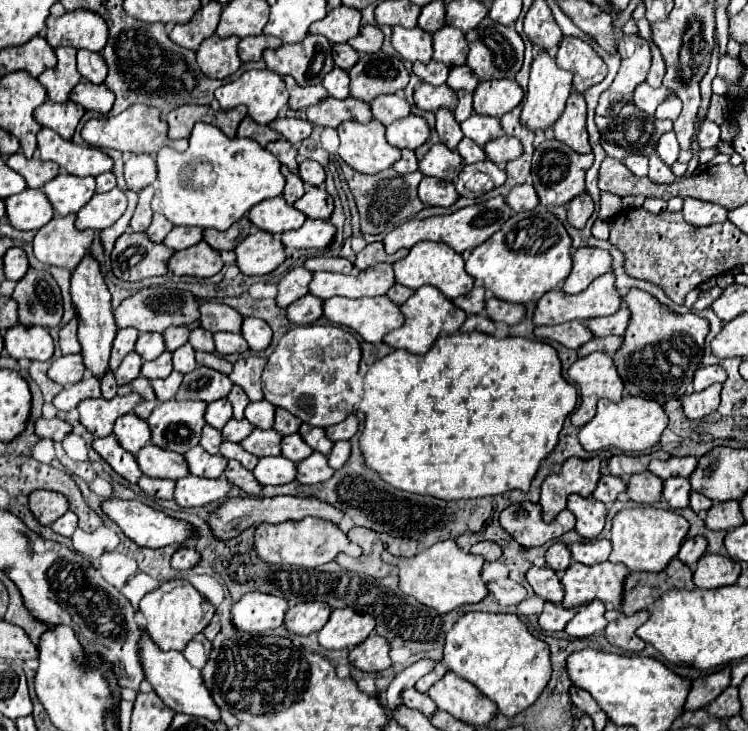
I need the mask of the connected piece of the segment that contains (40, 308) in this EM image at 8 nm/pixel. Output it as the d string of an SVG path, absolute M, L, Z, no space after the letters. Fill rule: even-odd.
M29 268L27 276L17 282L17 288L13 292L13 300L19 304L19 322L25 326L39 324L43 328L53 328L59 326L61 316L63 316L63 300L61 300L61 290L53 276L47 270L33 270Z

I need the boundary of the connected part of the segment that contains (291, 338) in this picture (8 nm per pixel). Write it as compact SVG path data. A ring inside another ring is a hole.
M295 326L289 330L273 350L273 354L267 360L267 366L263 370L263 396L277 408L285 408L293 416L301 418L303 422L319 428L327 428L333 424L339 424L345 420L349 414L353 414L355 404L361 402L363 398L363 378L359 376L359 360L361 360L361 350L359 342L353 334L339 326Z

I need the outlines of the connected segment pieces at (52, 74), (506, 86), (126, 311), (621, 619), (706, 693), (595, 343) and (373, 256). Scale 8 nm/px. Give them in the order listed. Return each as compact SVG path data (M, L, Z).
M71 46L55 48L57 66L51 68L51 70L45 70L39 76L39 82L45 86L49 100L67 102L69 92L81 80L81 74L77 72L77 64L75 64L75 54L77 54L77 50L71 48Z
M489 80L479 82L473 92L473 110L477 114L501 118L505 112L519 106L523 90L515 80Z
M143 288L137 294L125 298L113 312L117 328L137 328L139 332L163 332L169 326L187 326L197 320L197 298L183 290L173 288Z
M609 610L605 616L609 620L609 624L605 628L605 636L613 646L627 650L627 652L641 652L645 648L645 642L641 638L637 638L635 630L647 622L647 618L649 618L647 610L637 612L633 616L625 616L619 610Z
M725 666L725 668L721 668L721 670L713 672L713 674L707 674L707 676L701 676L697 680L693 680L683 710L699 710L699 708L707 706L729 684L731 684L731 670L729 670L729 666Z
M607 336L607 338L591 338L587 344L583 344L579 350L577 350L577 356L583 358L591 352L603 352L607 356L613 356L613 352L621 346L621 336Z
M373 242L373 244L367 244L357 256L355 256L355 268L357 270L365 270L365 268L371 268L371 266L375 266L375 264L379 264L379 262L389 262L389 264L395 264L397 260L401 260L401 258L405 258L407 256L407 250L399 250L399 252L395 252L395 254L385 254L385 250L383 250L383 244L381 242Z

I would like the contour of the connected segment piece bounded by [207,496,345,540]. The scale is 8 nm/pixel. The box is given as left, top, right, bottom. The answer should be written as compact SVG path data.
M247 496L247 498L229 498L225 500L217 510L211 512L207 518L207 524L217 540L231 540L239 536L245 528L249 526L259 526L263 522L279 524L287 520L301 520L305 516L315 516L315 518L325 518L331 522L339 522L345 514L337 512L335 508L329 508L329 504L317 500L317 498L297 498L297 496L275 496L275 498L259 498L259 496Z

